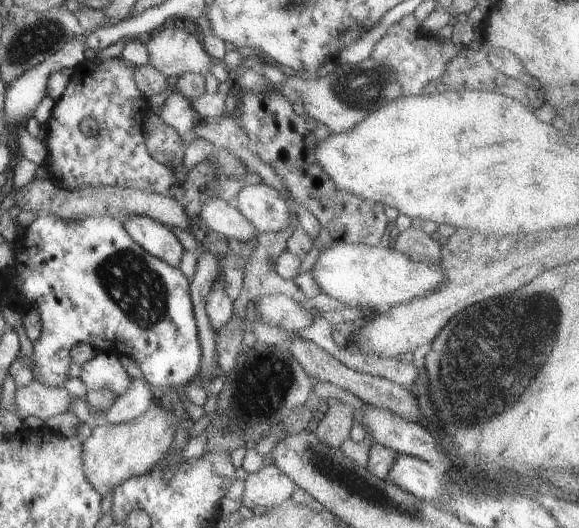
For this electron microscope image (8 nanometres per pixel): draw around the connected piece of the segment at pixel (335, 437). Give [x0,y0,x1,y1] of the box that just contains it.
[314,406,353,448]

